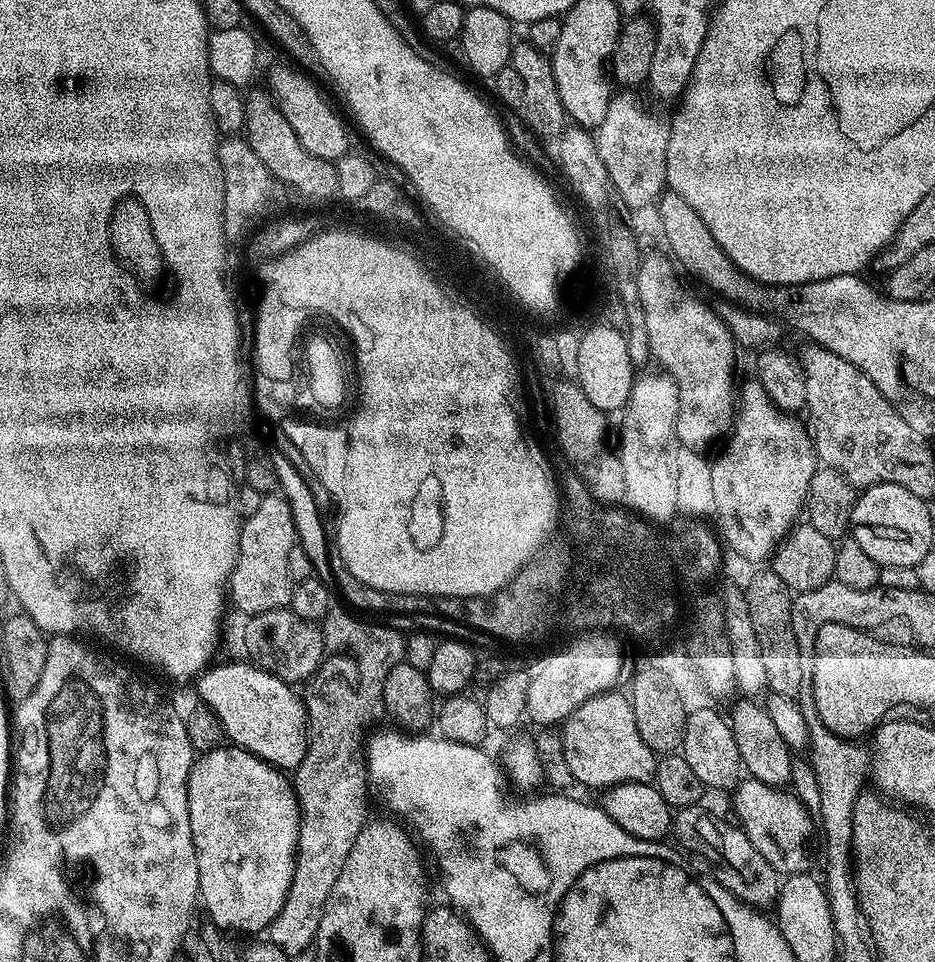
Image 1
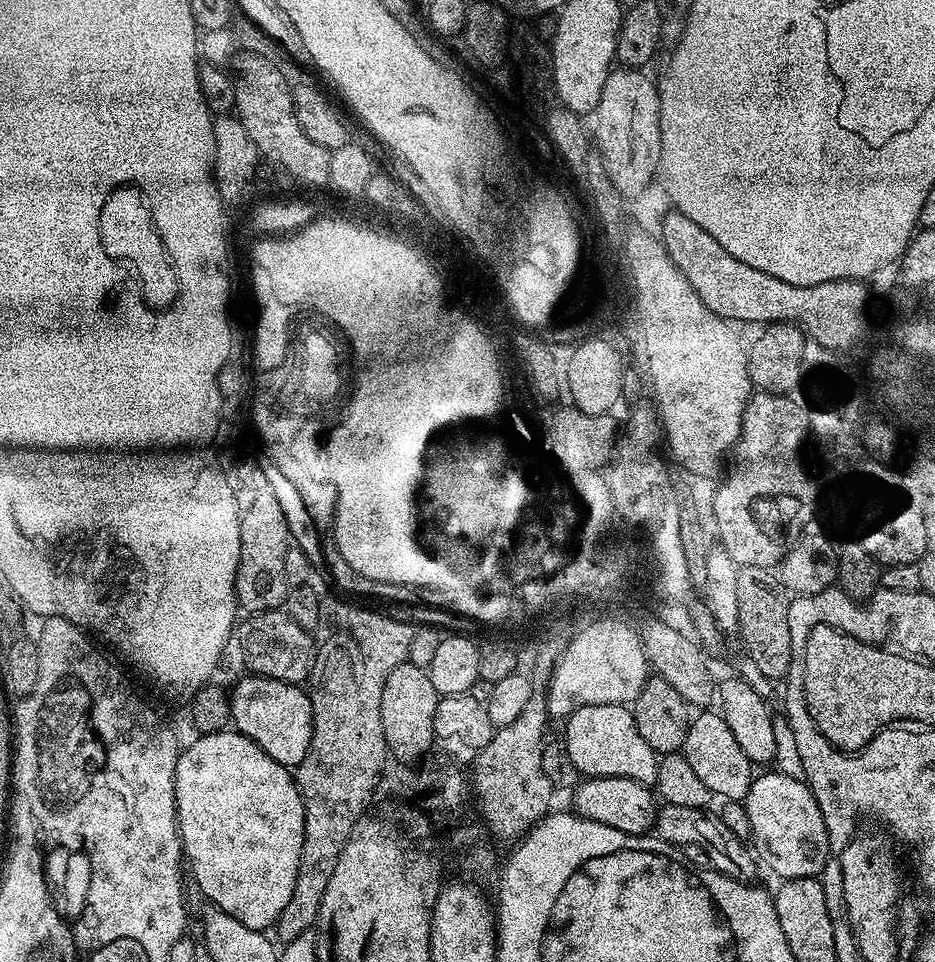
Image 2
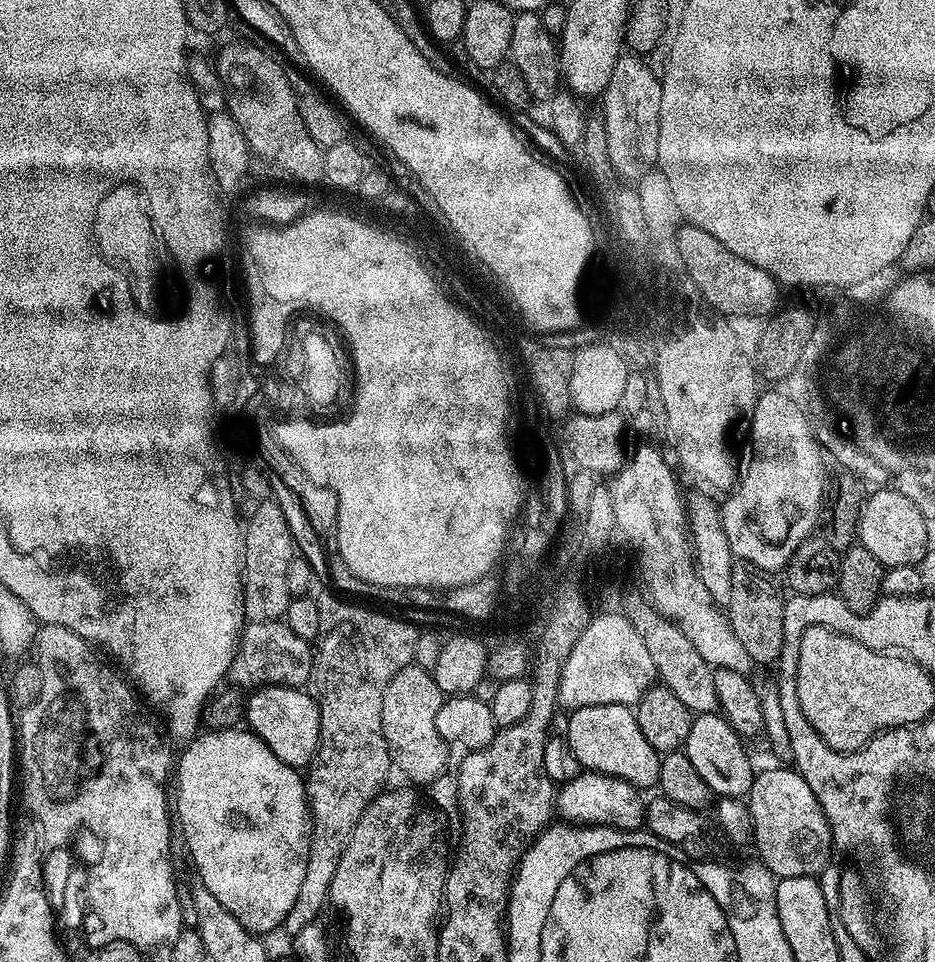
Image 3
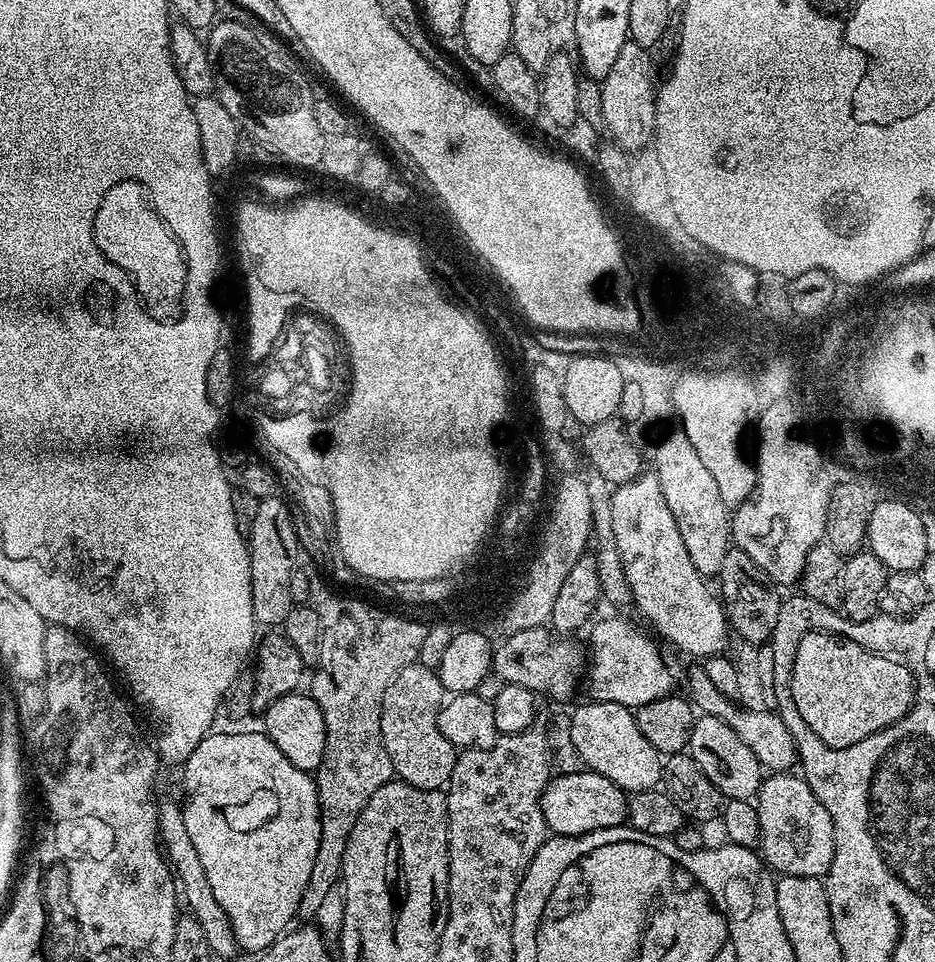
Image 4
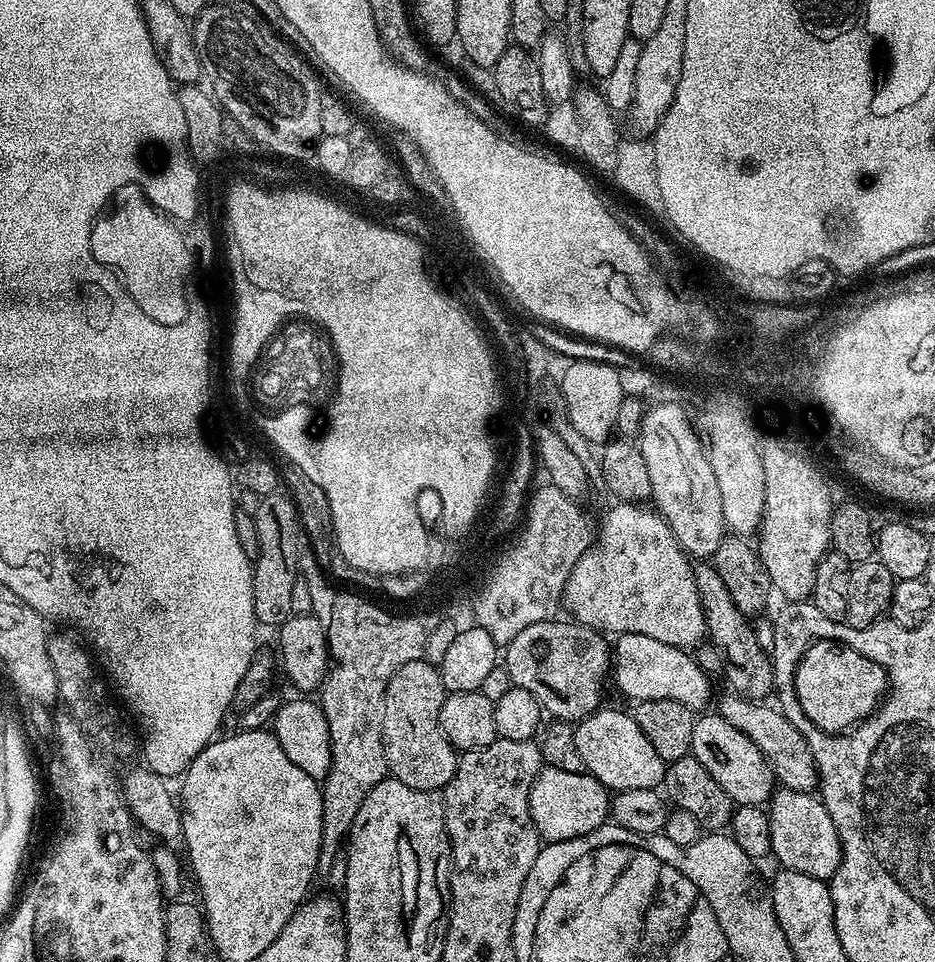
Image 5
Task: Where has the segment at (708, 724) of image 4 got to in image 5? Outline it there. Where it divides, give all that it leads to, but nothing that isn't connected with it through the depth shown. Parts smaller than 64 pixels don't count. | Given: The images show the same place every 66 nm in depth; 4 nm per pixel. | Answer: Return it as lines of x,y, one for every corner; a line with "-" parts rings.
717,714
699,717
692,735
691,755
695,756
706,770
710,770
710,778
730,794
733,805
759,804
767,805
774,791
772,767
763,756
762,751
742,732
736,729

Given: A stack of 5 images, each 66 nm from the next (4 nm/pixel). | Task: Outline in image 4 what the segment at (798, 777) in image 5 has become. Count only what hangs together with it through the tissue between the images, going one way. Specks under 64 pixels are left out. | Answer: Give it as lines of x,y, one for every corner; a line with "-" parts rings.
696,666
696,668
689,670
688,692
686,691
686,694
699,713
726,722
738,734
738,738
745,742
750,750
754,751
754,756
758,758
763,769
775,774
787,772
795,767
797,759
796,743
778,712
774,710
752,711
738,703
733,697
722,694
720,690
715,689
714,682
707,677
702,666

